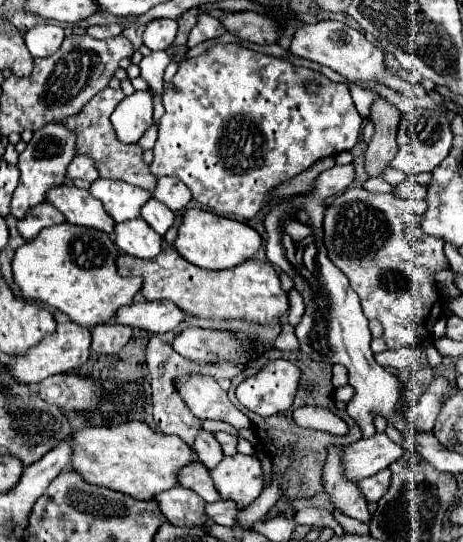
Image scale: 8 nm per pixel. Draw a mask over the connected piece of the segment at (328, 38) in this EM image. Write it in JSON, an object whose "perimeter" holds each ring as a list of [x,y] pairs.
{"perimeter":[[[319,21],[315,25],[299,27],[295,33],[295,39],[291,43],[291,53],[311,59],[319,65],[325,65],[351,83],[373,81],[373,83],[385,85],[393,91],[405,91],[409,87],[409,83],[403,77],[397,77],[391,69],[385,67],[381,49],[377,49],[371,41],[367,41],[367,37],[361,31],[349,27],[341,21]]]}

